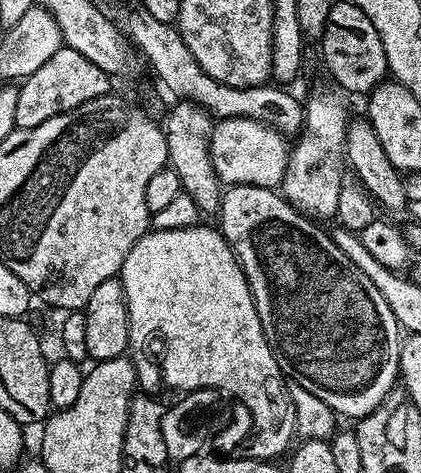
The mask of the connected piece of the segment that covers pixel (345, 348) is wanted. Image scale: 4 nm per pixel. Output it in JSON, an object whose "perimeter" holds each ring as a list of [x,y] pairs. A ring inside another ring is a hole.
{"perimeter":[[[258,186],[228,187],[221,196],[220,218],[219,229],[221,235],[232,246],[235,256],[247,276],[247,284],[251,288],[251,296],[255,300],[255,308],[259,312],[259,320],[263,324],[265,338],[273,350],[273,355],[279,364],[282,374],[285,375],[286,379],[303,384],[303,388],[307,388],[307,392],[319,396],[319,400],[323,400],[323,404],[330,406],[342,419],[353,418],[352,420],[360,420],[366,418],[371,412],[375,412],[375,408],[382,406],[385,403],[385,399],[393,393],[398,385],[400,350],[403,341],[403,330],[398,325],[391,308],[387,306],[387,301],[380,295],[379,290],[334,244],[332,237],[326,232],[324,234],[317,227],[320,225],[312,217],[306,217],[305,214],[297,210],[287,199],[282,197],[276,189],[268,190]]]}

